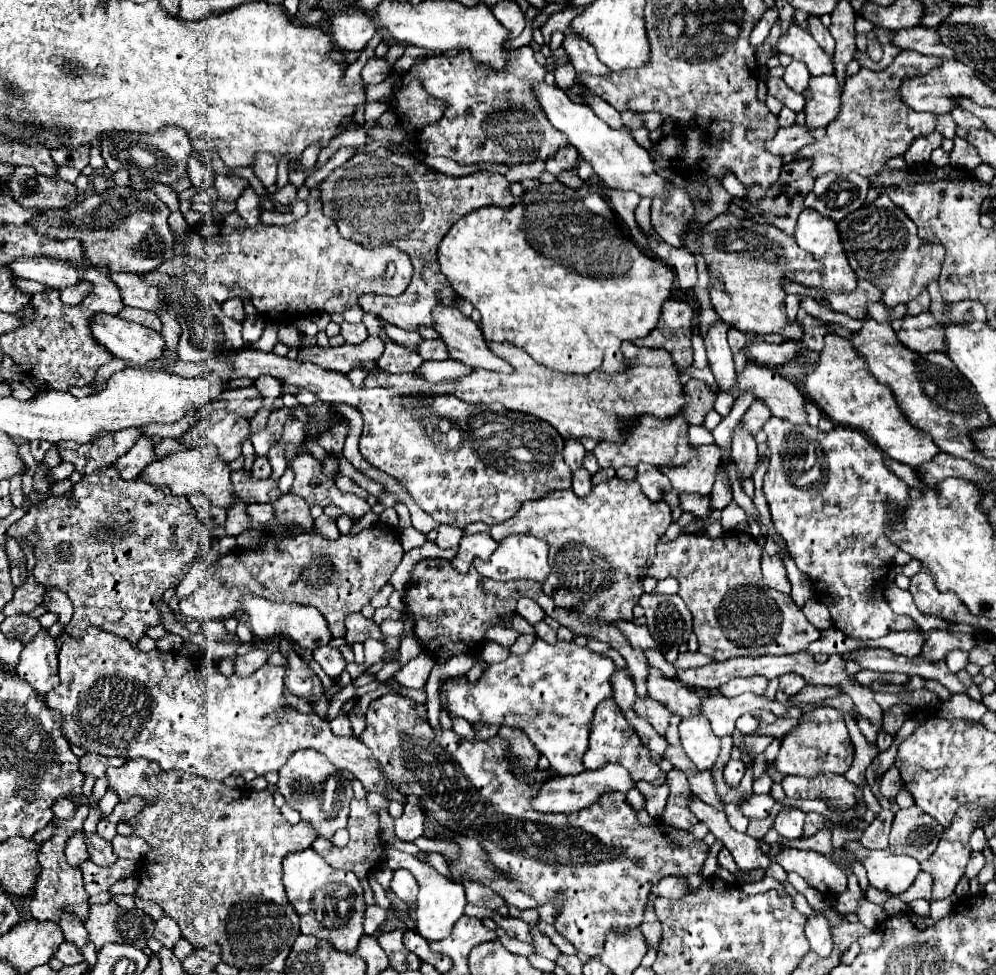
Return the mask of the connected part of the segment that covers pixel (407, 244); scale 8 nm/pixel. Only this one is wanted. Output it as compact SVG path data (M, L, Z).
M380 149L380 177L378 179L366 179L362 175L364 173L354 167L340 167L326 181L320 183L324 215L330 217L332 221L348 223L352 227L350 239L354 243L360 243L362 247L372 249L378 245L396 245L400 251L404 251L412 259L414 277L412 277L412 285L408 285L408 289L398 297L380 297L374 293L366 293L358 299L358 303L366 313L372 313L372 315L380 317L382 321L388 321L390 325L396 325L404 331L416 331L418 327L434 327L434 319L432 319L434 307L436 305L454 307L454 303L456 303L456 293L454 293L450 281L446 279L446 275L442 275L440 265L438 265L436 251L438 251L440 241L448 233L450 225L454 225L460 217L464 217L476 209L490 207L490 205L496 205L502 209L512 207L514 197L510 193L510 181L506 177L502 177L500 173L490 173L490 171L478 171L468 177L446 177L446 175L422 165L416 157L396 155L390 149Z

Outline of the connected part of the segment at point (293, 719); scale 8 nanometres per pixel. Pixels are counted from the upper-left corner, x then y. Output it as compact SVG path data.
M88 627L80 637L62 633L60 641L60 685L48 691L44 695L44 701L50 709L62 713L62 735L66 735L70 745L78 745L90 753L106 757L144 757L156 761L164 771L180 769L184 773L216 781L224 781L234 771L242 773L252 769L258 775L280 771L294 751L314 749L326 755L336 769L348 769L350 773L354 773L354 777L362 781L366 791L382 793L384 789L392 789L386 779L382 779L378 763L374 763L370 749L360 739L334 737L334 733L330 731L330 723L320 719L318 715L300 715L298 711L284 713L280 709L280 701L284 699L284 667L266 663L246 679L238 675L224 677L214 663L196 665L178 651L164 653L154 649L144 653L130 641L120 639L100 627Z

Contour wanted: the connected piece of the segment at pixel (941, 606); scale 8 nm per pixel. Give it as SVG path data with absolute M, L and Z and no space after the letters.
M918 571L910 581L912 581L910 591L912 591L914 603L922 613L974 627L974 621L978 617L972 617L970 611L966 611L966 605L954 593L940 593L934 587L934 581L930 579L930 575L926 575L926 571Z

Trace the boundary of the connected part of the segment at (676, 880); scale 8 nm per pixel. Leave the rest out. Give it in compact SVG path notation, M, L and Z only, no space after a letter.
M700 873L694 875L670 875L666 879L662 879L662 883L658 883L658 887L654 887L654 895L658 897L666 897L666 899L680 899L682 895L688 895L692 891L696 891L702 885L704 877Z

